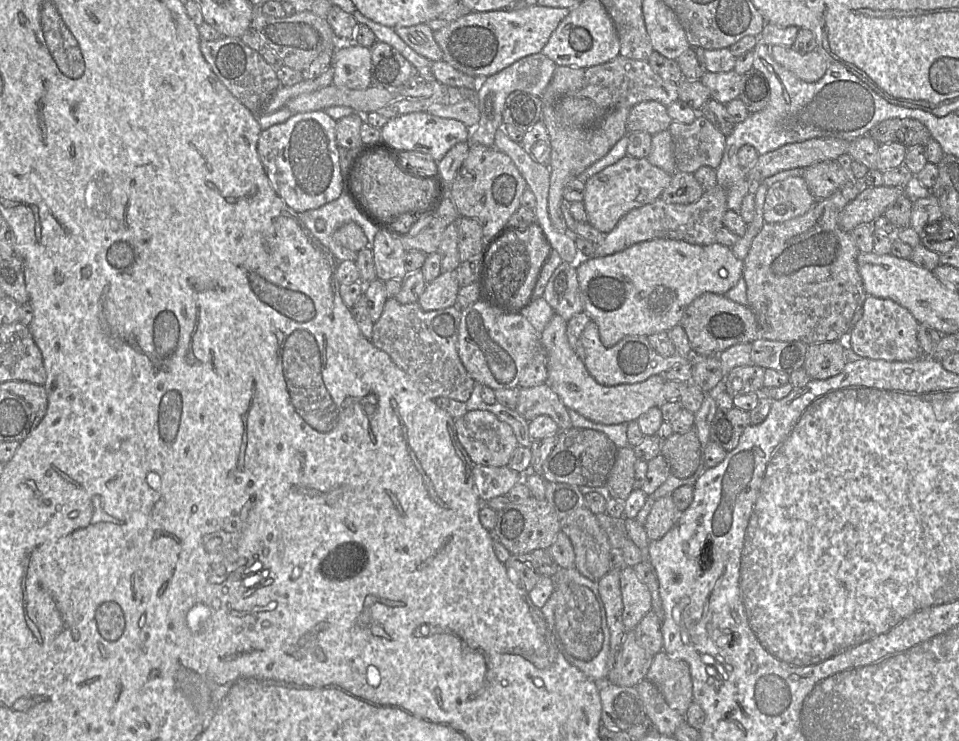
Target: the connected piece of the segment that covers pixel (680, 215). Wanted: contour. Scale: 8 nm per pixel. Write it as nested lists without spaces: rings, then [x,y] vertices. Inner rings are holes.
[[[716,185],[690,204],[675,204],[658,198],[645,206],[632,209],[615,225],[600,244],[596,244],[592,257],[603,257],[621,252],[637,243],[653,239],[680,240],[695,245],[716,243],[717,232],[724,227],[723,216],[728,210],[727,191]]]

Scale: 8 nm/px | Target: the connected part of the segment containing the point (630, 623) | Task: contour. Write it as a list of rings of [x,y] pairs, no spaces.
[[[629,566],[620,571],[620,589],[623,602],[622,623],[627,631],[633,630],[652,609],[651,592],[634,568]]]

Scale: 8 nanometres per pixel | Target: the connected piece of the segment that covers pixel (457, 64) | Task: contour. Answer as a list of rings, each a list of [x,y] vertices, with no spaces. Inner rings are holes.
[[[541,5],[519,9],[470,12],[446,27],[435,31],[433,35],[443,53],[443,61],[469,76],[476,79],[484,79],[500,72],[521,58],[542,52],[553,31],[569,12],[570,9],[567,8],[552,8]]]

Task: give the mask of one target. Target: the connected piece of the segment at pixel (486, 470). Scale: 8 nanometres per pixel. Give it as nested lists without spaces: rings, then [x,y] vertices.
[[[473,466],[472,473],[478,496],[482,502],[506,495],[523,479],[522,474],[508,466]]]

